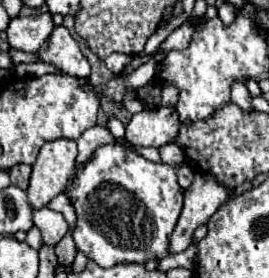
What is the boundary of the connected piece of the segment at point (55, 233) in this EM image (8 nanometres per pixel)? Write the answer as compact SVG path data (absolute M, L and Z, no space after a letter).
M40 208L34 212L34 226L42 232L44 244L46 246L56 246L60 242L60 238L68 232L68 224L64 222L64 218L56 212L48 212L48 208Z

